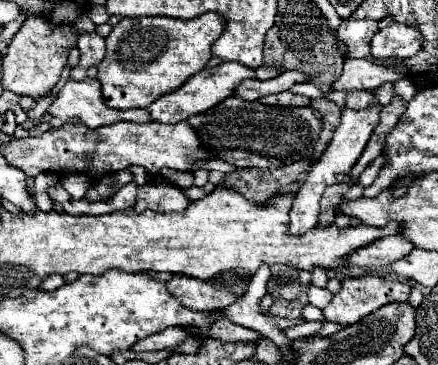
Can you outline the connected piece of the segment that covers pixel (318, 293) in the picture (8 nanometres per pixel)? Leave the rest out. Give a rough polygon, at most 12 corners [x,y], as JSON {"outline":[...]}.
{"outline":[[308,286],[308,302],[324,308],[332,300],[328,288]]}

